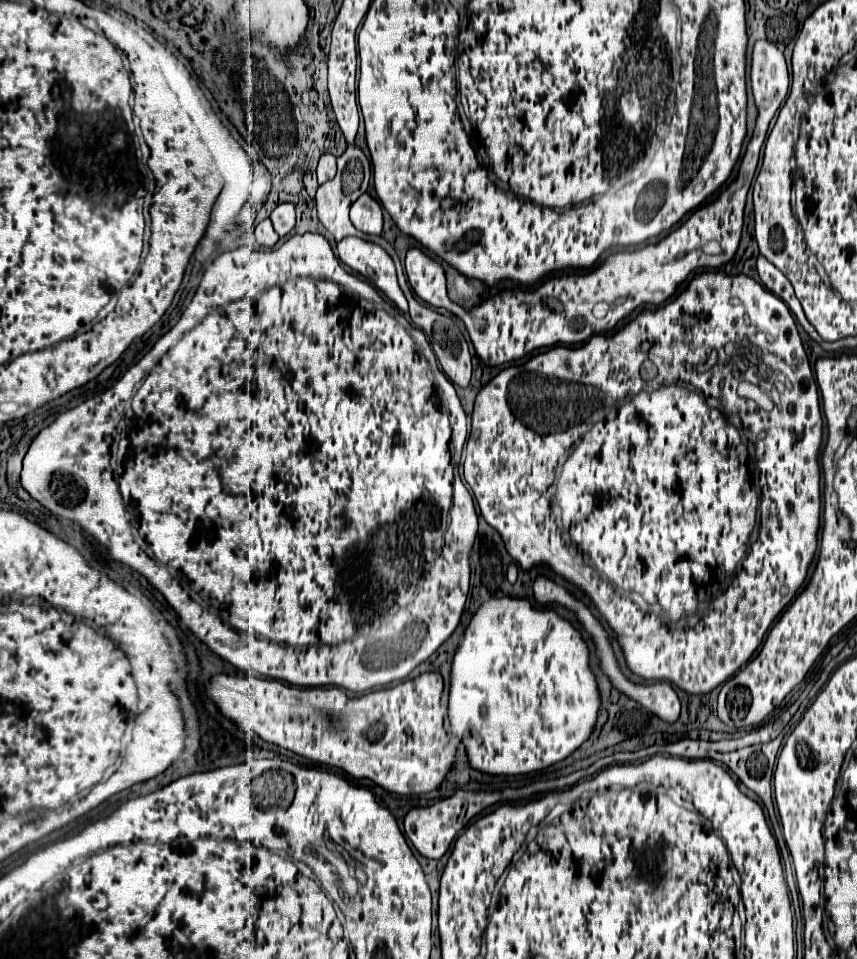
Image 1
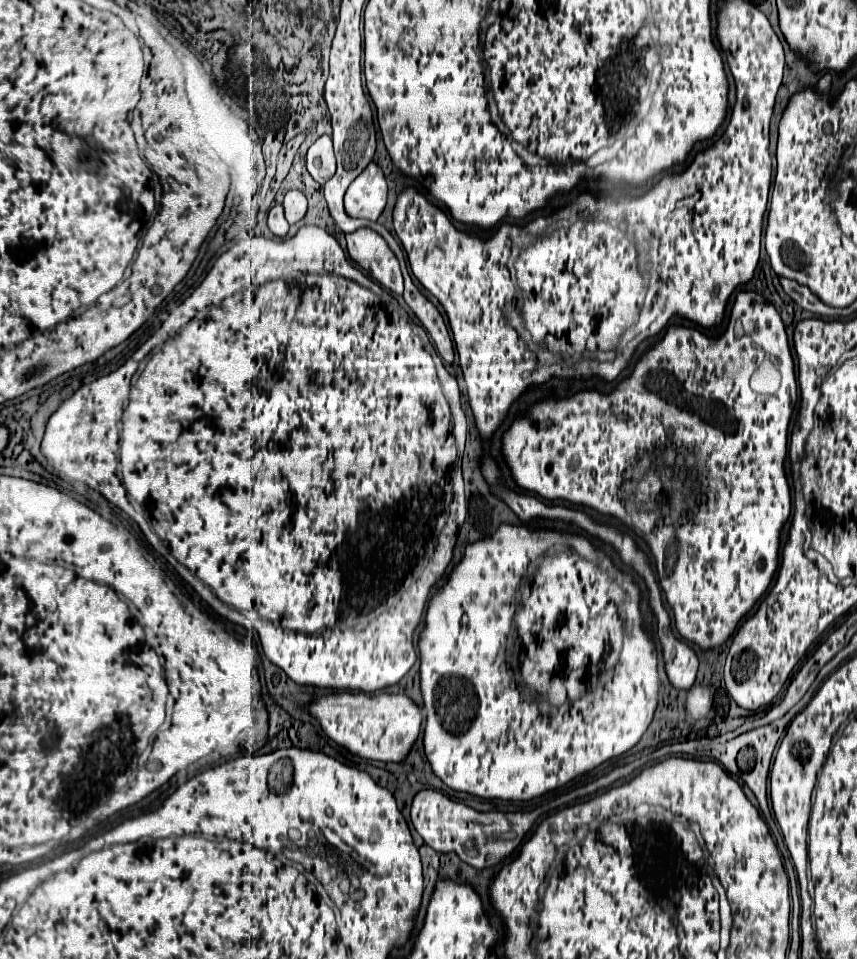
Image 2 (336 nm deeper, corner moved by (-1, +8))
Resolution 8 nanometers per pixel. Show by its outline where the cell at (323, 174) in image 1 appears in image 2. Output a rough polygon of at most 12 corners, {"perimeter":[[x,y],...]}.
{"perimeter":[[332,138],[308,148],[308,172],[318,184],[336,172]]}

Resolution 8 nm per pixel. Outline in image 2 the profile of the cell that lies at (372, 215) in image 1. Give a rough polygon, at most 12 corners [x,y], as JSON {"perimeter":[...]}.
{"perimeter":[[370,166],[350,184],[344,208],[378,220],[387,203],[382,170]]}

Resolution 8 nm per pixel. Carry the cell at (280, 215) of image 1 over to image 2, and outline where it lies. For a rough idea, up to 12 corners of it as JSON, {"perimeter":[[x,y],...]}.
{"perimeter":[[300,190],[286,192],[282,206],[288,224],[302,220],[306,198]]}

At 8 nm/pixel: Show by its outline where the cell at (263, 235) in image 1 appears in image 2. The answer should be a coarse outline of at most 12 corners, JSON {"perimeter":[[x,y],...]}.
{"perimeter":[[282,206],[268,214],[268,228],[274,236],[284,238],[288,224]]}

